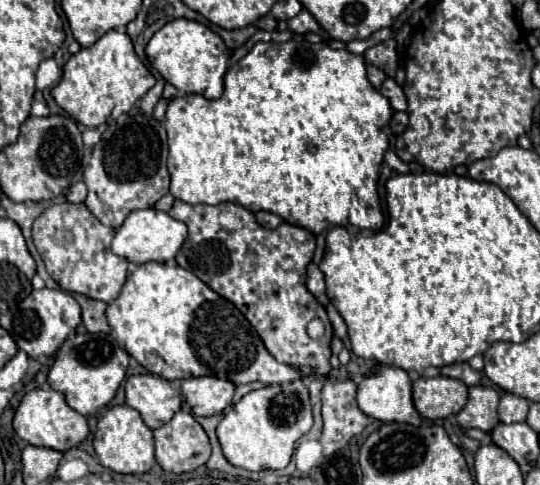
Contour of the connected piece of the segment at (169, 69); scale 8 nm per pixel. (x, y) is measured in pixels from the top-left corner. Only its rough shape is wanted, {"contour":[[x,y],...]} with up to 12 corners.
{"contour":[[173,19],[151,37],[153,69],[181,93],[221,97],[229,49]]}

